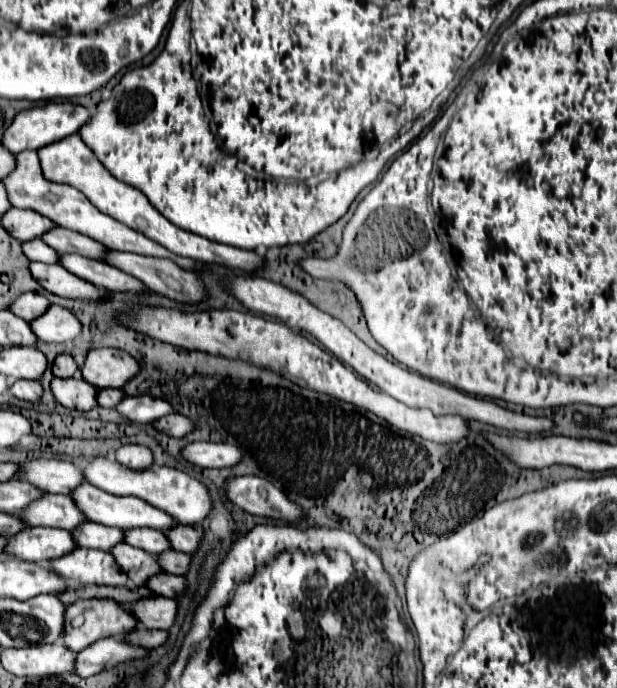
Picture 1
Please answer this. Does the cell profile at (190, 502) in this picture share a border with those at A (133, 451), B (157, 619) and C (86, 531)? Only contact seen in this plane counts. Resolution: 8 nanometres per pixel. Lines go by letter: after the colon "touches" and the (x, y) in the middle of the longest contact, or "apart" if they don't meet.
A: touches (130, 467)
B: apart
C: apart

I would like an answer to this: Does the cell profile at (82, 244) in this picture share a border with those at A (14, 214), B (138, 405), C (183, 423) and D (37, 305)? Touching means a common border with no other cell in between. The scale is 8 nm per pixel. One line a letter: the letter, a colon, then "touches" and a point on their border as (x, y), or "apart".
A: touches (48, 231)
B: apart
C: apart
D: apart

